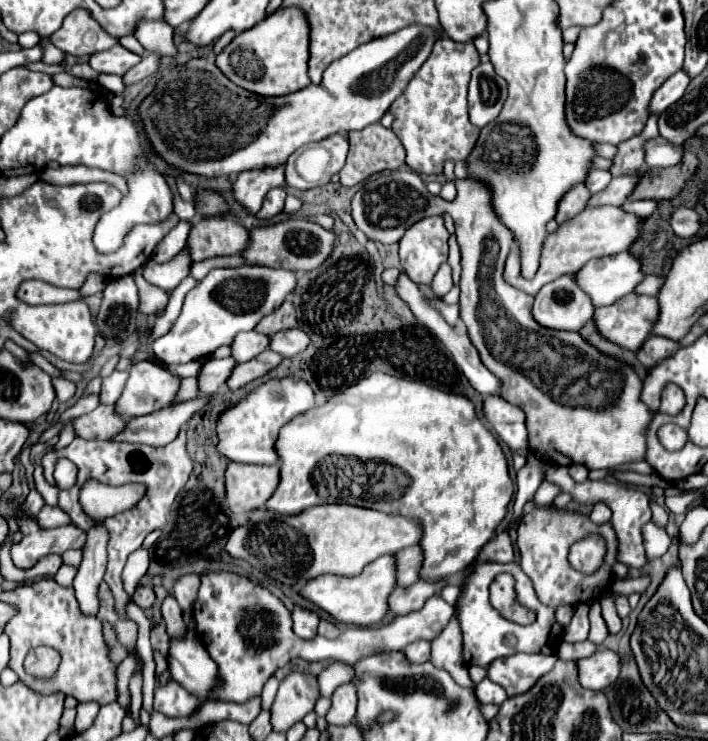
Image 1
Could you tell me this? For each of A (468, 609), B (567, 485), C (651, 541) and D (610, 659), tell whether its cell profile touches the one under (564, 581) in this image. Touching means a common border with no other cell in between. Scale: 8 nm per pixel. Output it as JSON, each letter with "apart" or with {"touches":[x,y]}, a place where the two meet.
{"A":{"touches":[530,581]},"B":{"touches":[616,540]},"C":"apart","D":"apart"}

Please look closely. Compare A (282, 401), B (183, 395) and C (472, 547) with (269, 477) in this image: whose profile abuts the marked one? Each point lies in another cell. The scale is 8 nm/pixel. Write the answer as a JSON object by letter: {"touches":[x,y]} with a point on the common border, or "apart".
{"A":{"touches":[252,464]},"B":"apart","C":{"touches":[276,486]}}

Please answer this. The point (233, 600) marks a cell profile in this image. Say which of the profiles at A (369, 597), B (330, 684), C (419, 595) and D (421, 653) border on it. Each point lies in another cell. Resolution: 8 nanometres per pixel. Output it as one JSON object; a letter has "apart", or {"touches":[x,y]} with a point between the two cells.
{"A":{"touches":[364,626]},"B":{"touches":[341,661]},"C":{"touches":[417,609]},"D":{"touches":[417,641]}}

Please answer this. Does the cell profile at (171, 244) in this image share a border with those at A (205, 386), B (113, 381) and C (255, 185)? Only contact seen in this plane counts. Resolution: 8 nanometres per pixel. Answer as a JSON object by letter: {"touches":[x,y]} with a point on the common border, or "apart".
{"A":"apart","B":"apart","C":"apart"}

